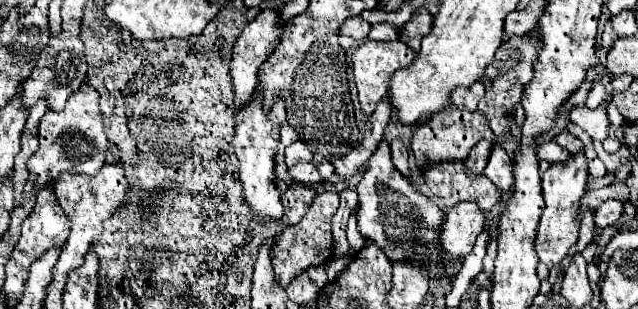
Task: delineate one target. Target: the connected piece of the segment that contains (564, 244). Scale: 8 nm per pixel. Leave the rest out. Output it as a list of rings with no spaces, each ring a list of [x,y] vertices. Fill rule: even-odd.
[[[576,152],[568,158],[568,162],[558,162],[552,164],[544,174],[542,174],[542,194],[546,200],[546,208],[542,212],[540,224],[538,224],[538,234],[534,240],[536,252],[540,256],[540,262],[544,262],[548,268],[558,266],[572,244],[578,240],[578,220],[574,218],[574,212],[578,208],[578,200],[582,198],[582,192],[586,192],[586,182],[588,182],[588,162],[584,152]]]

